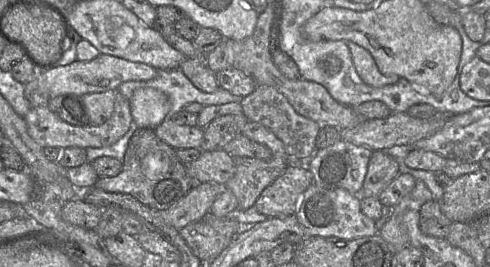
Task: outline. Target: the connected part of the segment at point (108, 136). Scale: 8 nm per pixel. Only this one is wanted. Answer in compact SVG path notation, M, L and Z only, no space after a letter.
M119 91L115 98L114 111L112 116L101 125L71 125L59 118L47 106L31 107L23 118L27 124L29 135L41 147L52 146L60 148L100 148L110 146L117 142L122 136L124 136L132 125L132 115L130 111L129 99L122 95Z

